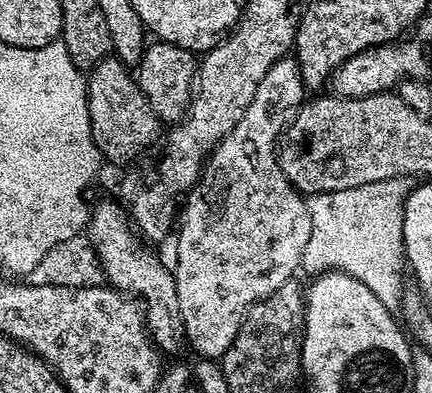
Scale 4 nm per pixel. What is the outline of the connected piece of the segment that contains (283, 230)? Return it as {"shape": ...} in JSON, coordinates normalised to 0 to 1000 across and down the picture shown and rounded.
{"shape":[[[660,137],[646,155],[637,155],[637,165],[627,165],[627,176],[618,176],[616,191],[609,196],[609,206],[600,206],[600,226],[590,226],[590,247],[581,247],[581,267],[572,267],[572,288],[563,288],[563,298],[553,298],[553,318],[544,318],[544,328],[535,328],[535,338],[525,338],[525,349],[512,354],[512,366],[498,377],[491,394],[484,397],[470,433],[463,455],[438,478],[433,494],[424,506],[424,527],[428,517],[428,539],[417,539],[414,547],[414,585],[407,590],[410,598],[410,679],[398,682],[400,710],[410,718],[410,743],[414,746],[414,796],[424,796],[424,837],[428,840],[428,870],[442,885],[447,880],[449,906],[463,908],[468,913],[488,913],[495,919],[509,916],[514,903],[525,898],[525,888],[544,868],[544,847],[549,845],[549,830],[558,822],[558,809],[567,802],[569,791],[590,771],[602,771],[604,763],[616,761],[627,746],[657,720],[671,718],[681,707],[678,687],[690,687],[697,679],[697,646],[701,634],[711,623],[711,613],[720,603],[720,552],[711,542],[711,522],[706,519],[706,506],[701,504],[699,489],[685,486],[683,478],[664,461],[664,450],[650,435],[650,420],[646,412],[646,356],[655,344],[655,326],[662,321],[664,305],[671,300],[674,288],[685,285],[688,275],[697,270],[699,262],[708,260],[711,252],[711,224],[706,209],[697,201],[697,178],[688,163],[685,148],[676,137]]]}

